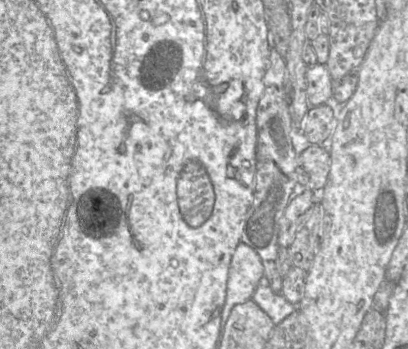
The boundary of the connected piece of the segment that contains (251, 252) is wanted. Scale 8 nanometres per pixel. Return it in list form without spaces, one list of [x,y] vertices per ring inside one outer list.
[[[239,242],[229,264],[223,316],[228,316],[235,305],[251,299],[262,277],[260,256],[252,247]]]

